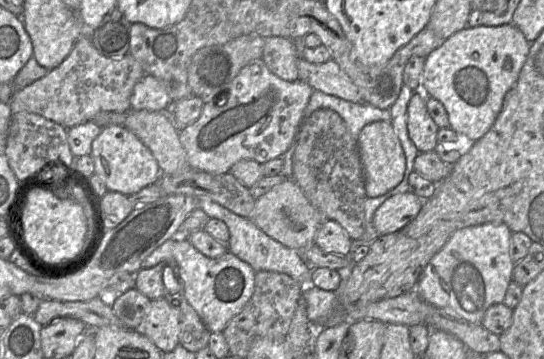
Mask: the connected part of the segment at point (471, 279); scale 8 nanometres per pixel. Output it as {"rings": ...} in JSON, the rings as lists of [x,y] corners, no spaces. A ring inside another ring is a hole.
{"rings":[[[484,223],[456,230],[425,266],[413,291],[427,303],[451,315],[481,324],[491,305],[503,303],[513,280],[512,233],[504,223]]]}

